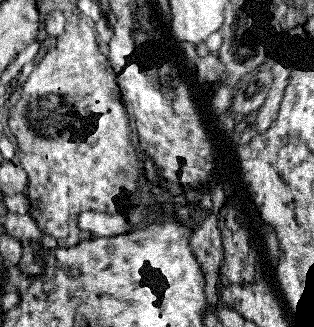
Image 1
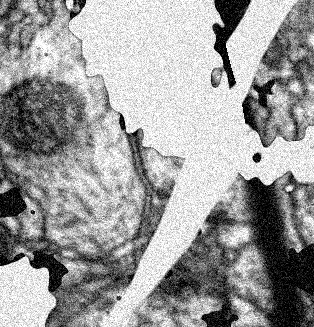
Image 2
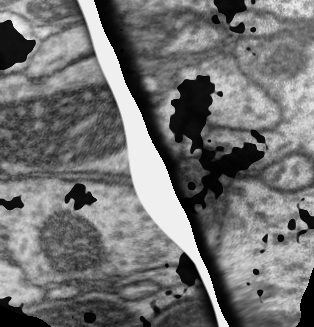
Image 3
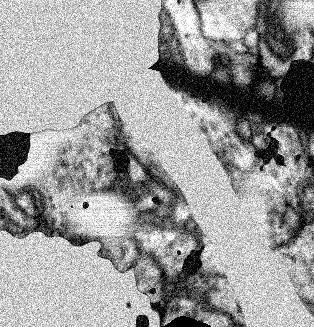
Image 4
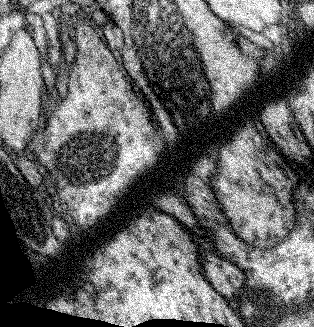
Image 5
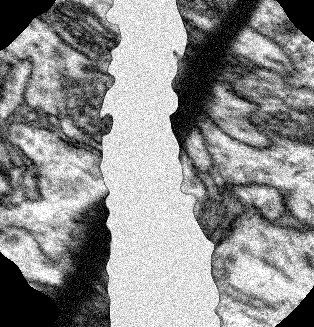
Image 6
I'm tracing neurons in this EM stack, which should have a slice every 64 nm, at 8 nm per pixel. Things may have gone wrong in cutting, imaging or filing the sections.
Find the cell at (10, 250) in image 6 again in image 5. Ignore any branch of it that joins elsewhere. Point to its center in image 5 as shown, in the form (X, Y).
(20, 74)

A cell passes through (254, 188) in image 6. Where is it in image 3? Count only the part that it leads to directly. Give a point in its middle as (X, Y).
(294, 171)

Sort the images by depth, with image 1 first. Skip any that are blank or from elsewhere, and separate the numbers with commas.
1, 4, 5, 3, 2, 6

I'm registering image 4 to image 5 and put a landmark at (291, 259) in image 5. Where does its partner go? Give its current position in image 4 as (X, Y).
(293, 258)

